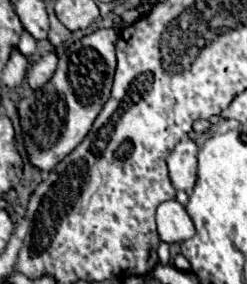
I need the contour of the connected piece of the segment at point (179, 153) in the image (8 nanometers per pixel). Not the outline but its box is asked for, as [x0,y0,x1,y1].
[168,137,198,193]

